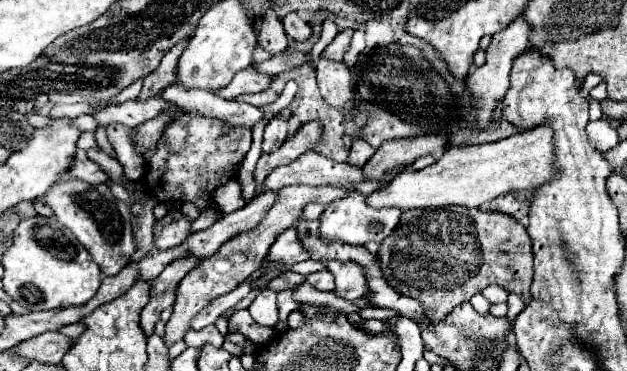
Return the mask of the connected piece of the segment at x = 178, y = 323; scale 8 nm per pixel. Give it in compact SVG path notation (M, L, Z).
M290 185L290 187L282 187L280 191L276 191L276 203L268 209L264 219L252 231L244 231L244 235L236 235L236 239L228 239L228 243L224 243L224 247L220 247L220 251L216 251L216 255L202 259L180 281L180 287L176 291L174 313L166 325L164 343L170 347L172 343L180 341L184 337L184 333L190 329L192 317L200 309L204 309L214 297L236 289L248 275L252 275L256 269L260 269L268 255L268 247L276 241L276 235L280 235L280 231L286 231L288 227L294 227L304 205L308 205L308 203L330 205L334 199L342 199L348 193L350 191L338 189L338 187L308 187L308 185Z

